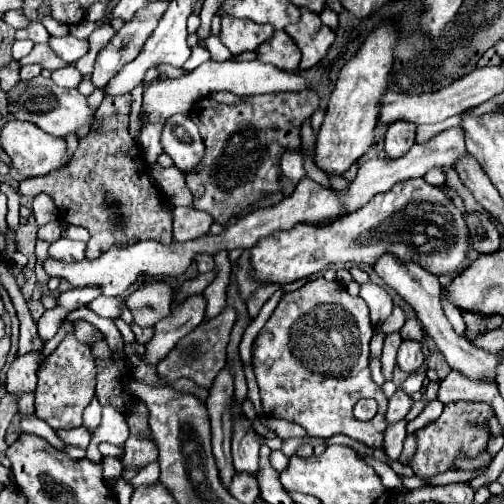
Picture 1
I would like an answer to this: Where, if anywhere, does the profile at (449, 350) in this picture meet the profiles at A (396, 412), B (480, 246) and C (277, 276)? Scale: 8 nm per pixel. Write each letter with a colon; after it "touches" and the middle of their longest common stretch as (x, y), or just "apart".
A: apart
B: apart
C: touches (406, 259)

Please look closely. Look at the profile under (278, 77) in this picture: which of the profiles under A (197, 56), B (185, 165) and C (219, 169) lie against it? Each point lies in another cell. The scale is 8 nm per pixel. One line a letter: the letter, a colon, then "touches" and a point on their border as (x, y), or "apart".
A: touches (198, 66)
B: touches (164, 125)
C: touches (279, 93)

